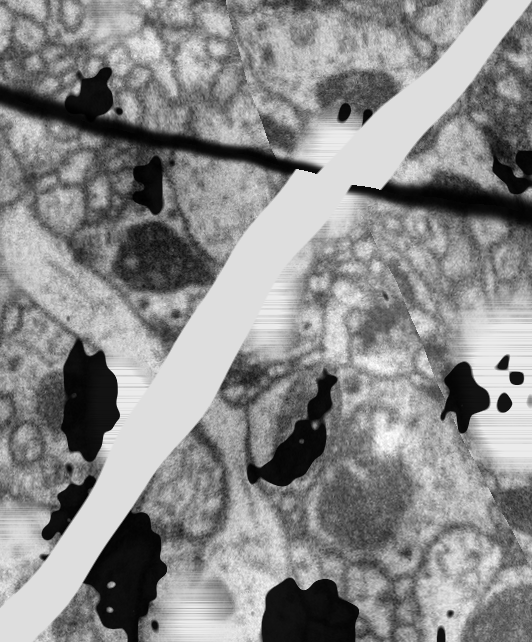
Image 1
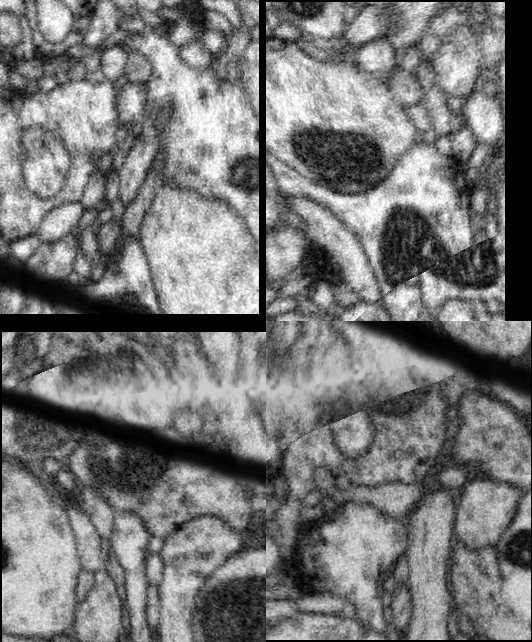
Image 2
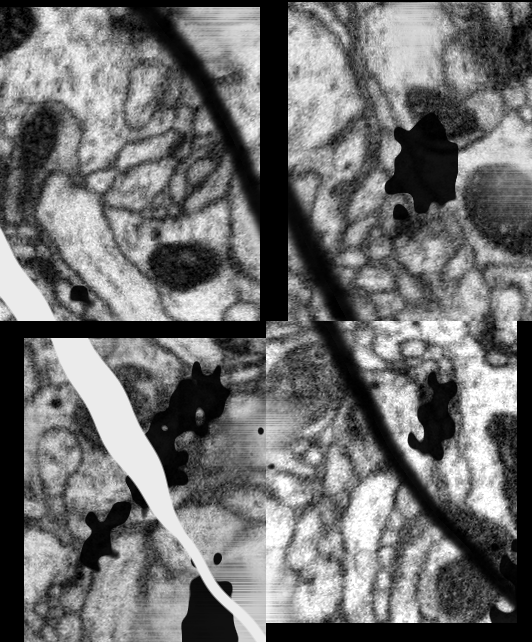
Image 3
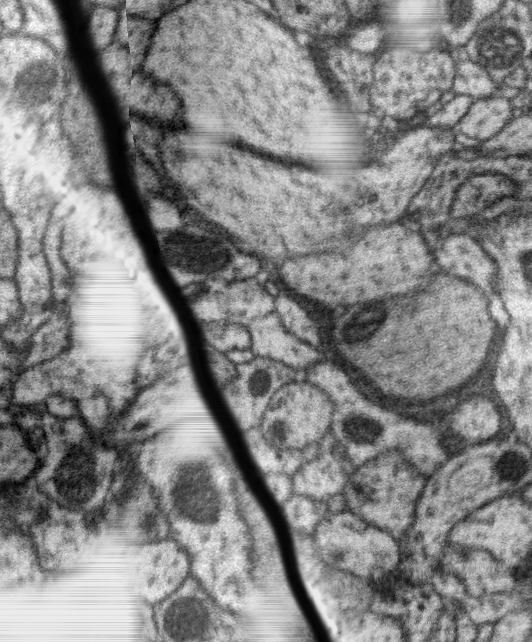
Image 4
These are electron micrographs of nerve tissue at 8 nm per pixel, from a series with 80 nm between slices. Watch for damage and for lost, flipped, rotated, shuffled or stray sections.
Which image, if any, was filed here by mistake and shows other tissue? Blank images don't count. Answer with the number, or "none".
4

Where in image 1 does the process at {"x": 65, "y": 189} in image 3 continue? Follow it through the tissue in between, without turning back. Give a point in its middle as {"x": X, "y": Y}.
{"x": 246, "y": 612}

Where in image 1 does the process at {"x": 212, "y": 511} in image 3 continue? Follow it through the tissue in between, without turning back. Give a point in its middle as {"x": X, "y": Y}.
{"x": 168, "y": 581}

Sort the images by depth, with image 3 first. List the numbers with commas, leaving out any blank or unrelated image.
3, 2, 1

